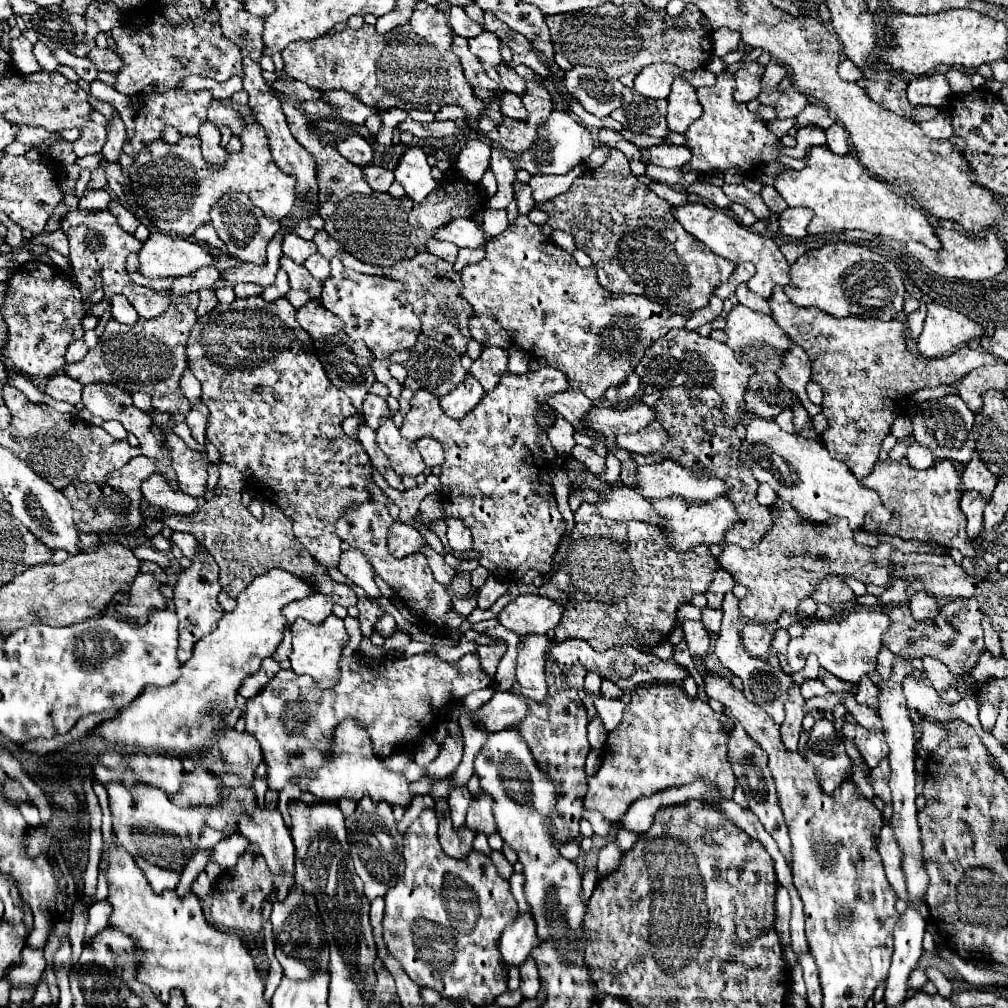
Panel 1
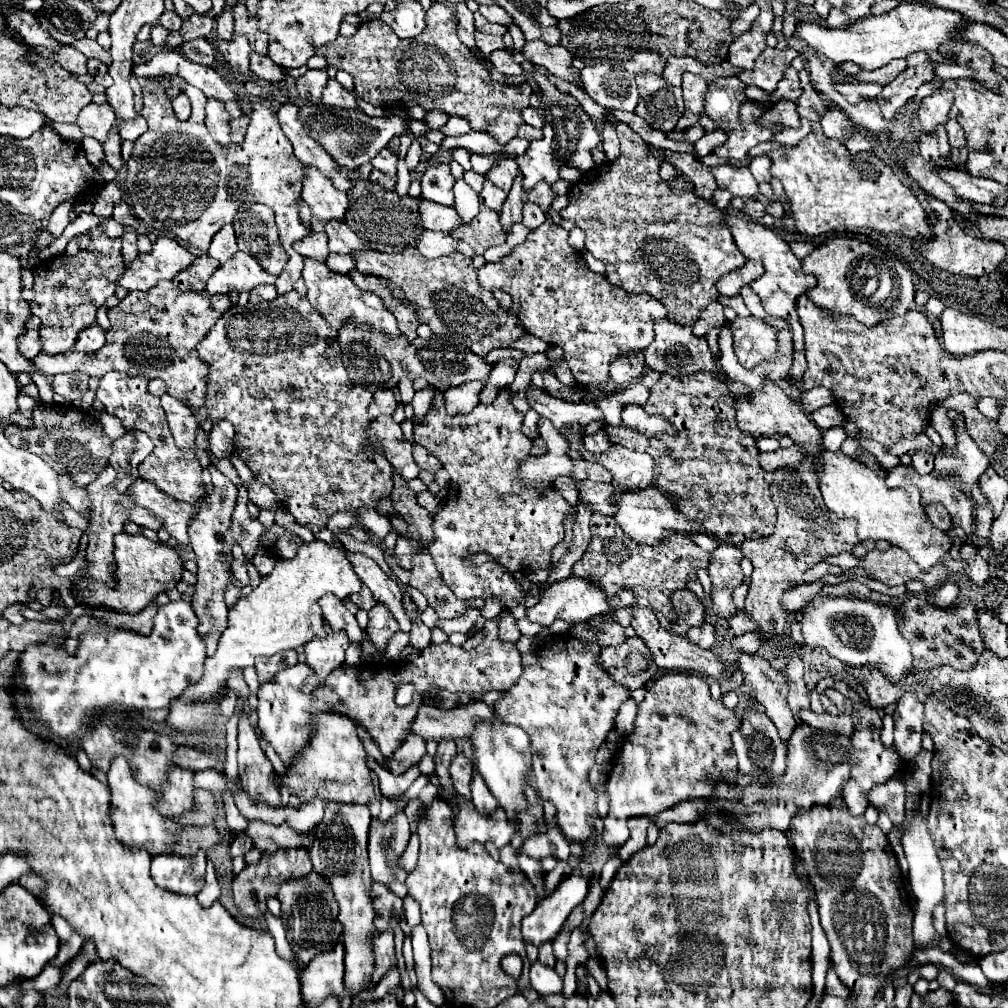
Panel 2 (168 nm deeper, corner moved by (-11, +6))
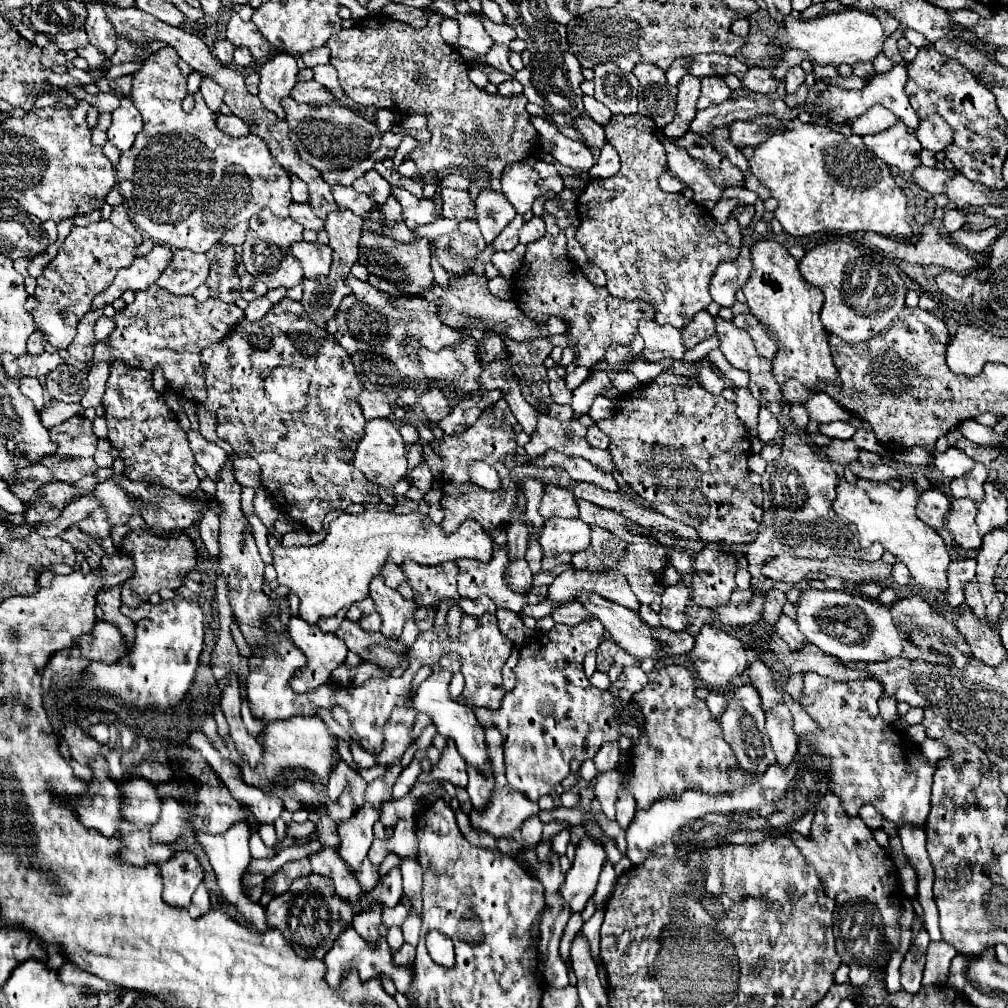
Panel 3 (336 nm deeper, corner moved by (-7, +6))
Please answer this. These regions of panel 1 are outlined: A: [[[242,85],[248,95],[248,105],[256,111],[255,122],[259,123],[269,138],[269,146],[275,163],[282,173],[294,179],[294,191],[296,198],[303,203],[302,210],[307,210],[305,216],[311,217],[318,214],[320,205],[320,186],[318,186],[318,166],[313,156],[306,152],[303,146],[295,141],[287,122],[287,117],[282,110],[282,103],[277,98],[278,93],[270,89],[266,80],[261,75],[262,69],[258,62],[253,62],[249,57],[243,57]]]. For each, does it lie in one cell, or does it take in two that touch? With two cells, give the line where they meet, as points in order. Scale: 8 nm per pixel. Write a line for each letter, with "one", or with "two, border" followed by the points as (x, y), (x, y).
A: one

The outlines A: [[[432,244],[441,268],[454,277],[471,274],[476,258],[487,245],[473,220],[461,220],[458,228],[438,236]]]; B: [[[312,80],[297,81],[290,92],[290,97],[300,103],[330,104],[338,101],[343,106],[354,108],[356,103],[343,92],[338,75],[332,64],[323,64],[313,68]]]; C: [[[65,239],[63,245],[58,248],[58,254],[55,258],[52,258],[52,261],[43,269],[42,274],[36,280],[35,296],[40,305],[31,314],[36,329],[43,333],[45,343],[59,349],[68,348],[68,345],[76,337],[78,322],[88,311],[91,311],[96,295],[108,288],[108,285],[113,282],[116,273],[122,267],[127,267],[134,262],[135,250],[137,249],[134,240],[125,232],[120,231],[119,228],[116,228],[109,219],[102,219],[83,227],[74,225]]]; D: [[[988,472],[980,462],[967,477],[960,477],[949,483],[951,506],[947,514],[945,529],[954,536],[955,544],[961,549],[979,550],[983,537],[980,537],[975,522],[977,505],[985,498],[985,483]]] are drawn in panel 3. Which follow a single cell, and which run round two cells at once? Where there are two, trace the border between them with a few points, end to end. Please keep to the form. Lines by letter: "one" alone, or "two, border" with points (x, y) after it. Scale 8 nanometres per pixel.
A: one
B: two, border (313, 79), (324, 85), (336, 99)
C: one
D: two, border (951, 498), (965, 497), (976, 505)

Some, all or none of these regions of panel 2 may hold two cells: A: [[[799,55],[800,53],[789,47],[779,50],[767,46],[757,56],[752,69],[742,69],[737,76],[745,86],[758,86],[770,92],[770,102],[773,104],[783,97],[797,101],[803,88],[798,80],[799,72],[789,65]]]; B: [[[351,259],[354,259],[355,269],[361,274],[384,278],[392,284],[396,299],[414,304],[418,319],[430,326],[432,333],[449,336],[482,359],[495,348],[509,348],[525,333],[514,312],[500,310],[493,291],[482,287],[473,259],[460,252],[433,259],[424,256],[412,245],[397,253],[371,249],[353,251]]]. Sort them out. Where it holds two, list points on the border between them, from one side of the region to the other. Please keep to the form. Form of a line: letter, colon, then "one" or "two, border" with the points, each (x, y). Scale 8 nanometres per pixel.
A: two, border (789, 66), (783, 72), (782, 77), (771, 93)
B: one

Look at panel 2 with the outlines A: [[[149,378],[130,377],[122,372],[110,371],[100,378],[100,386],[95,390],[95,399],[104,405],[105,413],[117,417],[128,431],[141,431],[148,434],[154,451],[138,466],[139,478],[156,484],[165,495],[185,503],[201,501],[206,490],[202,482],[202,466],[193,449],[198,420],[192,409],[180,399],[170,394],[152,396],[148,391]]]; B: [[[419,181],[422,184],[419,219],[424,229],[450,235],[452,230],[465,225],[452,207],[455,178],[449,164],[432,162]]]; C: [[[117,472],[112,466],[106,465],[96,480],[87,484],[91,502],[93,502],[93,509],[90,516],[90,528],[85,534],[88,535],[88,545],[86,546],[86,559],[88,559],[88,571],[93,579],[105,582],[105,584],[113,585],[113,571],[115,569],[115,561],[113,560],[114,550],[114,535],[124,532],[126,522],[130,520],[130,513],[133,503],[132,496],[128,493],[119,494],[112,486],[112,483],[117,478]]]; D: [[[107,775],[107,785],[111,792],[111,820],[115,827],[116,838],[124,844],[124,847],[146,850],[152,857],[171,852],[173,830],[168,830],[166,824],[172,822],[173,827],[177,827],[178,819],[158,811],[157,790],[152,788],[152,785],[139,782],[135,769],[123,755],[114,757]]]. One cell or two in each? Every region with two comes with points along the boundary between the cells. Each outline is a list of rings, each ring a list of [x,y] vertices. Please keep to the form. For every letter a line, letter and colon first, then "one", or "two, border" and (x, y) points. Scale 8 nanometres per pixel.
A: two, border (160, 397), (160, 405), (174, 443), (180, 448), (192, 450)
B: two, border (421, 199), (425, 198), (436, 203), (451, 206)
C: one
D: one

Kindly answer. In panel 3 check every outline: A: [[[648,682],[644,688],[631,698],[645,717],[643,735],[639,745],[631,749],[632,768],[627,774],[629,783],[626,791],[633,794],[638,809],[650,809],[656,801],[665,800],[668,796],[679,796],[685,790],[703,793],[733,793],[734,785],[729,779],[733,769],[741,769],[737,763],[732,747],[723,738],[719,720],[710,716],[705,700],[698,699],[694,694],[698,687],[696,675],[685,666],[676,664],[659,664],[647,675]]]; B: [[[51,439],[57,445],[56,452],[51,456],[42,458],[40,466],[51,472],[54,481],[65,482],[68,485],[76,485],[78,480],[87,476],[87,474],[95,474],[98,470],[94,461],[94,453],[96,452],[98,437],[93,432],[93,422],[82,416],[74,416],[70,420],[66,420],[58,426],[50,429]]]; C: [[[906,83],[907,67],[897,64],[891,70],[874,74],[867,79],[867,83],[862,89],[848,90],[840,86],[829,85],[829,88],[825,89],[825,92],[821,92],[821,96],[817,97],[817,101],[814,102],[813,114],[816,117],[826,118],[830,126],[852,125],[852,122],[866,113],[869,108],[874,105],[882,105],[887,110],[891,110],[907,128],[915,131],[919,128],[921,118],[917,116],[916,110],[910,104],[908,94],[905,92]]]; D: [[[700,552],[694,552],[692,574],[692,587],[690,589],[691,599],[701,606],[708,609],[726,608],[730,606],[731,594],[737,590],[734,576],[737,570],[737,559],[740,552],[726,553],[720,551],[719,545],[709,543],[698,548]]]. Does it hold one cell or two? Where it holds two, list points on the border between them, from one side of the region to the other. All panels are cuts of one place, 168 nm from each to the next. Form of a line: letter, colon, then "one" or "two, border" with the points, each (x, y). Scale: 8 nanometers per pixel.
A: one
B: one
C: one
D: one

